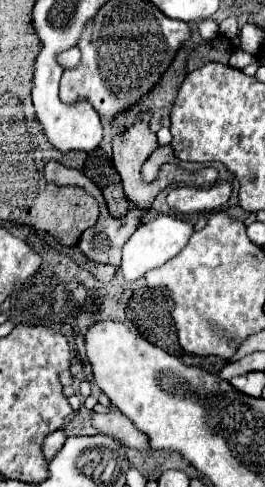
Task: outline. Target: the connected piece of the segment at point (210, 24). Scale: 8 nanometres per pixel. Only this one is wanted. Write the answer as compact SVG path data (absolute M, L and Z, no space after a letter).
M213 19L199 21L197 27L199 27L199 33L201 33L203 39L215 39L215 37L219 35L219 25L217 25L217 21L213 21Z

